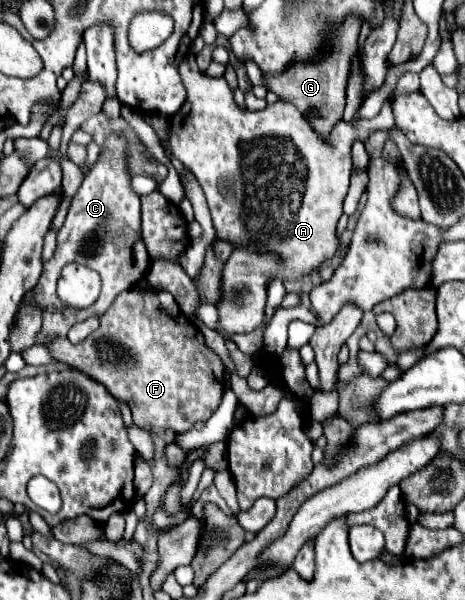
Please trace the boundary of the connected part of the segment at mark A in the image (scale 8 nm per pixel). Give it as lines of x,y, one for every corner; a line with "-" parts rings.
193,56
179,64
179,76
187,88
187,100
183,108
169,118
169,150
201,184
217,236
237,246
223,270
223,300
217,304
221,326
231,334
253,332
265,322
265,284
271,276
295,280
301,274
315,270
337,251
340,241
335,232
350,185
351,148
357,140
365,144
373,132
391,130
395,126
391,106
387,102
373,120
353,118
353,122
339,122
333,128
329,142
323,142
311,124
307,124
289,103
279,100
256,112
241,110
235,104
233,90
227,86
225,78
203,76
193,62

